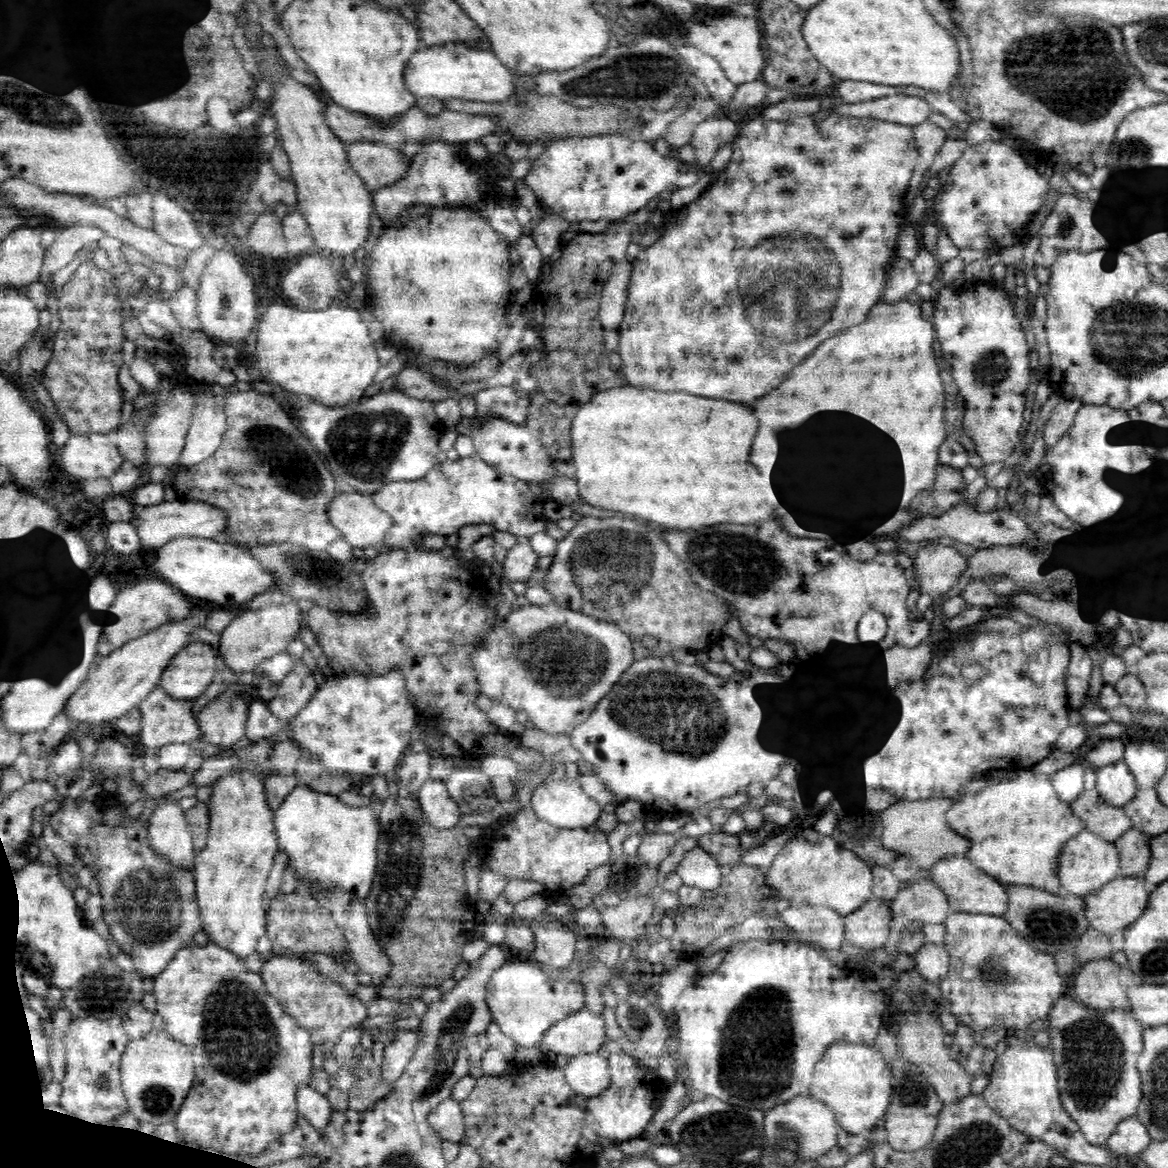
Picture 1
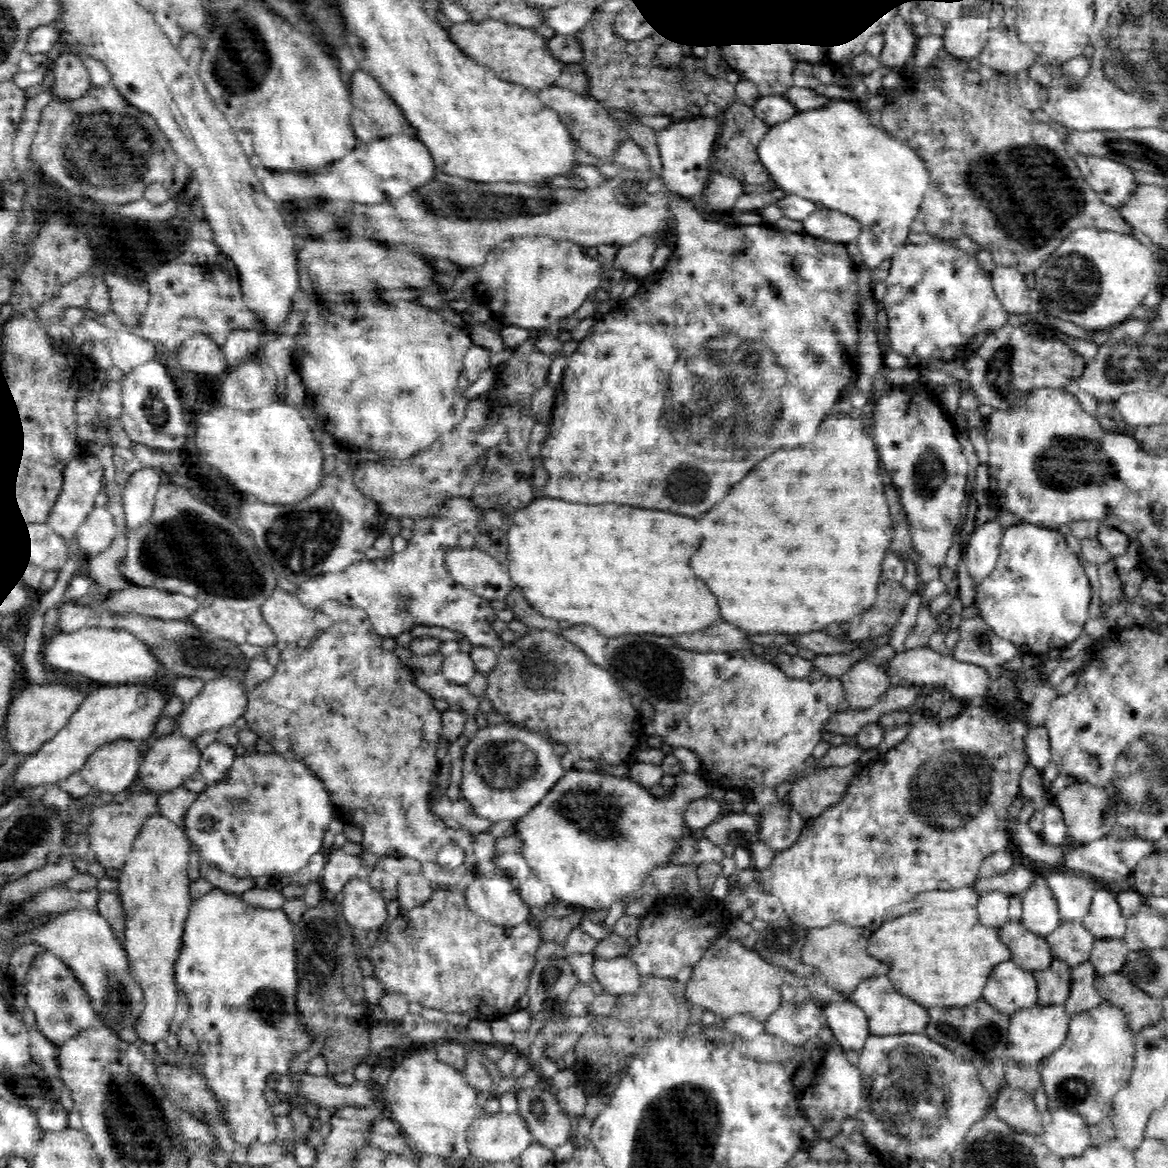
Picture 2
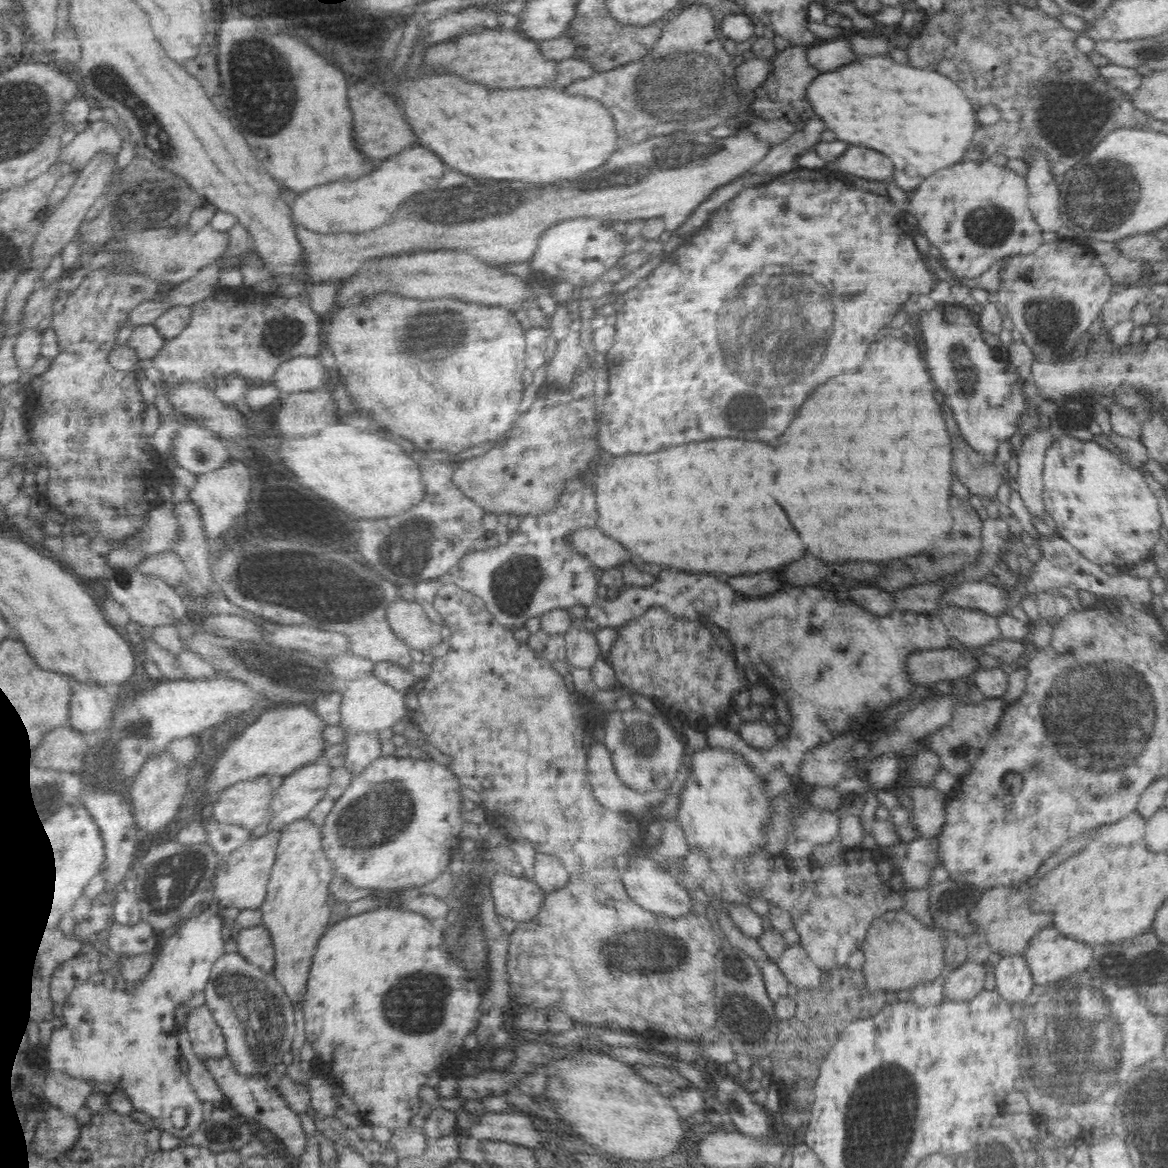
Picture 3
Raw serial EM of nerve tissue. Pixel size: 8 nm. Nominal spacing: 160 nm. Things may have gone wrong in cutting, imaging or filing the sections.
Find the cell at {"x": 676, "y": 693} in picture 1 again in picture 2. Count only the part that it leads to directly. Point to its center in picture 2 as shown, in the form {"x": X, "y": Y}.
{"x": 594, "y": 839}

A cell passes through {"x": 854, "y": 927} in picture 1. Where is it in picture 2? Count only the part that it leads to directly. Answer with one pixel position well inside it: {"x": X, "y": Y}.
{"x": 796, "y": 1023}

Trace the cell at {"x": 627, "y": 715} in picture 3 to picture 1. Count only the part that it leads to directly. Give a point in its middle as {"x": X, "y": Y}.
{"x": 555, "y": 664}

